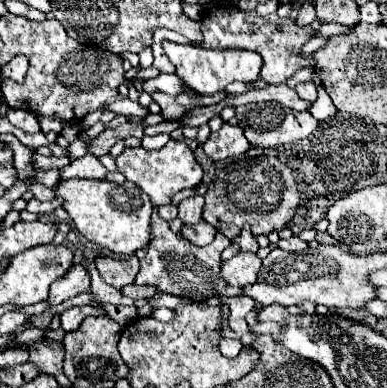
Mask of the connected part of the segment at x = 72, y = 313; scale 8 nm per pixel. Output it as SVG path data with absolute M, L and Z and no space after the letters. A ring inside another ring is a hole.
M72 307L68 311L64 311L60 315L60 321L62 321L62 329L64 331L76 331L76 327L82 323L82 319L90 317L90 315L104 315L104 311L100 307Z

